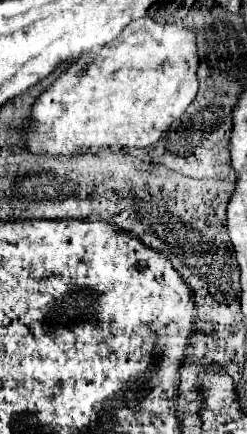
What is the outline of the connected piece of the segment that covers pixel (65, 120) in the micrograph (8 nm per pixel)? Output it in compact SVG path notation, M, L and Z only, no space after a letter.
M152 18L130 22L122 34L100 50L72 62L34 102L22 140L38 156L78 156L90 148L148 148L178 120L198 92L198 58L194 34L178 24L158 24Z

